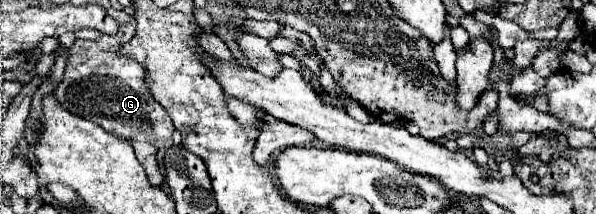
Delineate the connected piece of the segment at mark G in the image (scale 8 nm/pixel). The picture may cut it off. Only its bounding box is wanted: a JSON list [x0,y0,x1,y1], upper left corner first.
[56,18,174,188]

